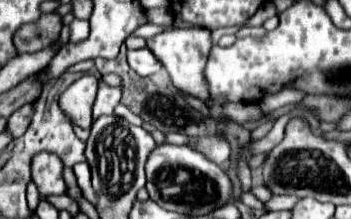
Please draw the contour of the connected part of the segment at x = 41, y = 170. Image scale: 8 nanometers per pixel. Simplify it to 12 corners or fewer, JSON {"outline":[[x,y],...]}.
{"outline":[[55,153],[31,161],[33,183],[41,195],[65,193],[63,161]]}

